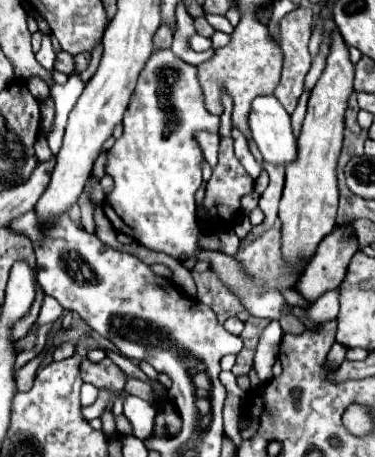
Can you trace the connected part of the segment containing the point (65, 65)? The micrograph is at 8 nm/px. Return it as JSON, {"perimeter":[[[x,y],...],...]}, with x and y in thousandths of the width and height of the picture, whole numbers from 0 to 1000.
{"perimeter":[[[157,112],[157,116],[152,116],[147,147],[152,147],[163,160],[173,160],[179,168],[200,164],[200,129],[195,129],[195,120],[184,120],[184,116],[173,116],[173,112]]]}

